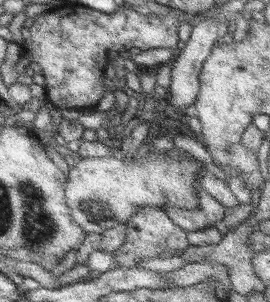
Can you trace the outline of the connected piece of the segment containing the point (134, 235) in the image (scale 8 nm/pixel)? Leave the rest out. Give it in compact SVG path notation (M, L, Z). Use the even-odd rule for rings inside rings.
M149 206L143 209L136 218L128 223L128 239L118 251L114 252L115 260L121 268L135 268L141 266L141 262L149 258L174 257L191 246L188 238L189 232L178 226L173 218L170 218L169 211L157 206Z

